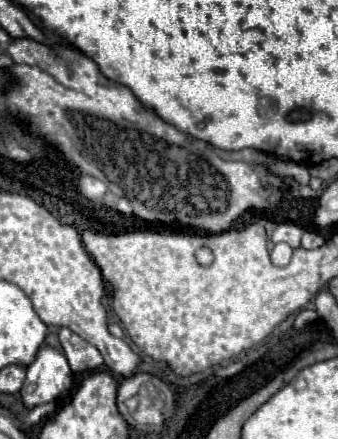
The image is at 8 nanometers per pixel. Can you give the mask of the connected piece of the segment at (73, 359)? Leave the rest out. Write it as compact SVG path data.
M62 328L58 336L60 336L60 344L64 348L64 354L70 362L70 368L74 372L92 370L92 368L102 366L102 354L98 352L98 348L88 344L76 332L72 332L70 328Z

